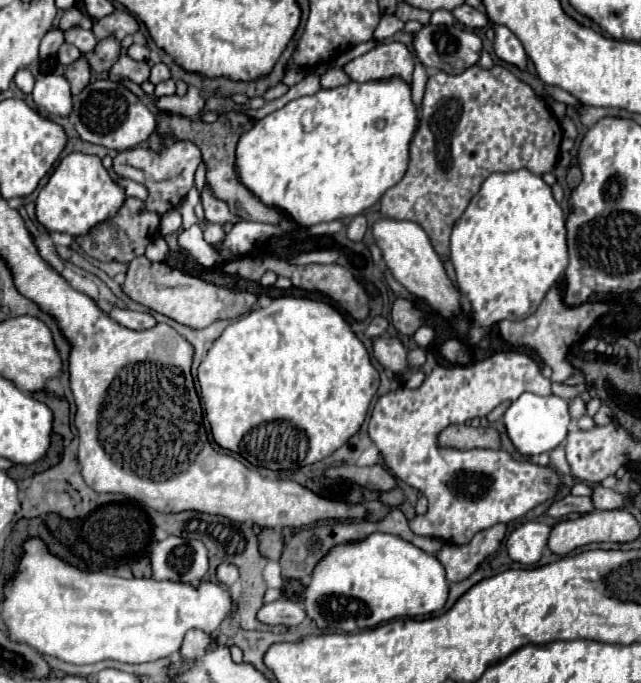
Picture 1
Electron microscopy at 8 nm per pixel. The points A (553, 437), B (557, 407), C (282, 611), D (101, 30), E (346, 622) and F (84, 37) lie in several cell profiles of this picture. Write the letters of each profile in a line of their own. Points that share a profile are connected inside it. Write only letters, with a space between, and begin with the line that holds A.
A B
C
D
E
F

